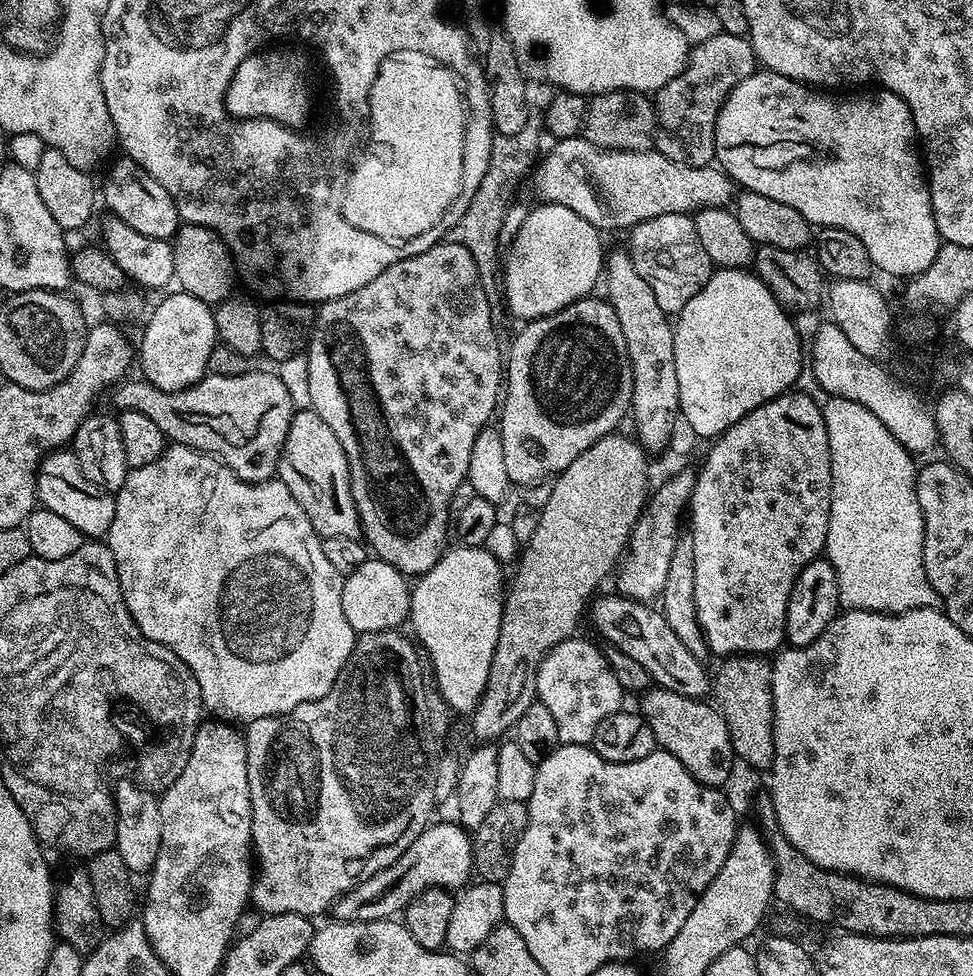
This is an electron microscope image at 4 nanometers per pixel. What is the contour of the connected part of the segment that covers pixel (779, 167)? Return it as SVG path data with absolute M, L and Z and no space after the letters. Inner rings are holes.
M757 70L750 74L724 99L720 113L716 119L716 160L719 167L745 191L763 194L766 198L777 199L788 206L798 210L808 223L821 228L844 229L854 234L867 253L870 254L873 267L877 271L884 271L892 276L904 276L911 278L918 275L938 254L941 246L941 238L936 229L934 214L932 213L932 199L928 193L928 183L923 161L920 159L918 149L916 127L913 124L912 111L906 106L905 100L893 92L879 91L878 101L864 100L862 98L836 98L834 94L811 88L807 84L801 84L799 80L791 80L777 72Z

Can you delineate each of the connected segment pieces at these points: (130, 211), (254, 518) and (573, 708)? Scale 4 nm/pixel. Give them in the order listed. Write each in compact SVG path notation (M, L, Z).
M120 158L120 161L108 172L108 177L102 184L102 200L108 203L107 211L111 215L122 218L126 226L138 230L138 234L146 234L146 238L158 238L159 240L171 241L176 235L176 229L182 221L170 194L142 170L133 160Z
M169 443L161 456L154 458L147 466L131 469L115 492L114 522L106 537L108 548L114 554L116 573L120 579L120 592L126 606L142 634L147 640L166 646L194 674L200 687L205 709L213 717L225 722L247 722L267 716L285 716L294 706L302 702L314 702L322 698L334 686L338 674L346 666L354 650L358 633L346 622L342 610L342 586L344 576L334 570L332 563L322 554L321 536L310 526L306 510L294 502L294 494L278 478L264 480L260 484L247 484L234 470L230 470L220 460L207 452L199 452L190 446Z
M580 639L558 642L548 651L536 675L536 695L539 703L554 714L554 722L558 722L560 744L591 745L598 722L621 711L623 704L620 703L626 699L624 688L618 686L618 678L614 678L607 655L599 652L590 641Z

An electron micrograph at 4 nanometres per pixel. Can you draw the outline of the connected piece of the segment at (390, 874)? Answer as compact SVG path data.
M429 823L422 835L414 838L410 846L386 870L378 870L370 878L358 882L348 892L344 892L332 905L330 912L336 920L387 920L396 918L422 890L427 888L447 888L460 890L469 883L473 875L472 838L459 823Z

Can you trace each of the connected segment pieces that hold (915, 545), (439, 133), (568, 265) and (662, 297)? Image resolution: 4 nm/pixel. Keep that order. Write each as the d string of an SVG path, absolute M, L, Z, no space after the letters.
M833 396L822 407L826 434L830 442L832 463L832 497L830 498L830 526L826 530L823 555L830 561L838 578L841 609L854 612L908 612L912 608L940 608L941 602L934 586L926 578L922 562L924 523L918 506L916 473L913 453L906 451L858 402Z
M398 50L387 56L374 78L370 98L368 99L368 124L370 125L370 131L367 133L367 136L369 135L368 153L361 160L359 157L351 165L348 173L346 194L342 198L342 214L346 218L346 222L350 222L350 226L358 226L358 230L362 230L366 234L374 234L374 238L410 236L415 235L416 232L424 231L424 228L432 224L437 216L445 212L446 206L450 206L450 202L454 202L454 198L458 198L460 193L460 187L462 186L462 154L464 153L464 125L467 122L466 96L462 91L462 85L456 73L451 68L439 64L433 56L427 56L418 50Z
M540 202L537 205L536 209L533 207L529 211L521 230L512 244L506 248L508 257L504 260L504 280L508 283L508 304L520 322L549 316L574 302L585 299L591 293L588 291L596 283L601 283L606 259L606 248L600 245L601 233L590 222L586 222L586 218L574 214L574 210L568 210L566 206L547 202Z
M683 212L658 214L658 218L650 218L646 222L634 225L630 229L630 236L632 236L630 251L634 266L638 269L638 274L646 278L658 306L662 306L662 310L666 313L679 314L682 306L686 306L686 302L690 302L690 298L694 298L694 294L698 294L698 290L706 286L706 282L712 277L714 271L711 258L706 254L702 242L698 242L698 230L694 230L693 217Z

